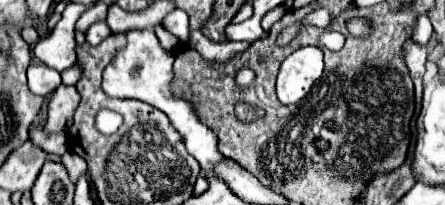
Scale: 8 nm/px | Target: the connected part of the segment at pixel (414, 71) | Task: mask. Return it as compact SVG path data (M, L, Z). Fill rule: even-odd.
M408 41L404 45L404 63L410 69L410 77L416 87L416 95L422 93L422 75L424 75L424 63L426 63L426 49L416 45L414 41Z

